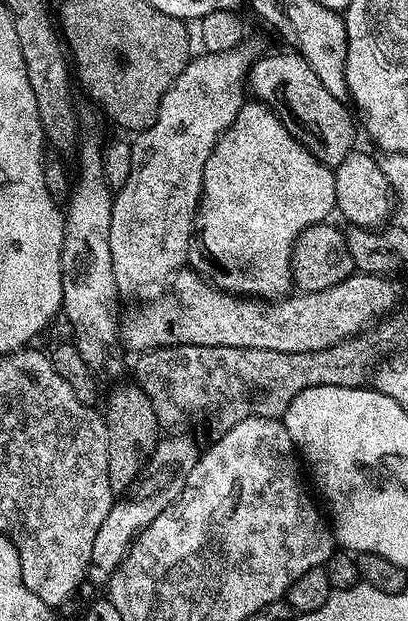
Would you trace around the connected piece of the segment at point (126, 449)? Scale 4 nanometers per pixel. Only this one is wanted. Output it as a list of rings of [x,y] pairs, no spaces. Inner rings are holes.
[[[135,383],[120,385],[108,397],[108,458],[106,471],[110,475],[113,494],[124,495],[135,485],[153,449],[157,448],[156,429],[158,422],[152,404],[144,390]]]

